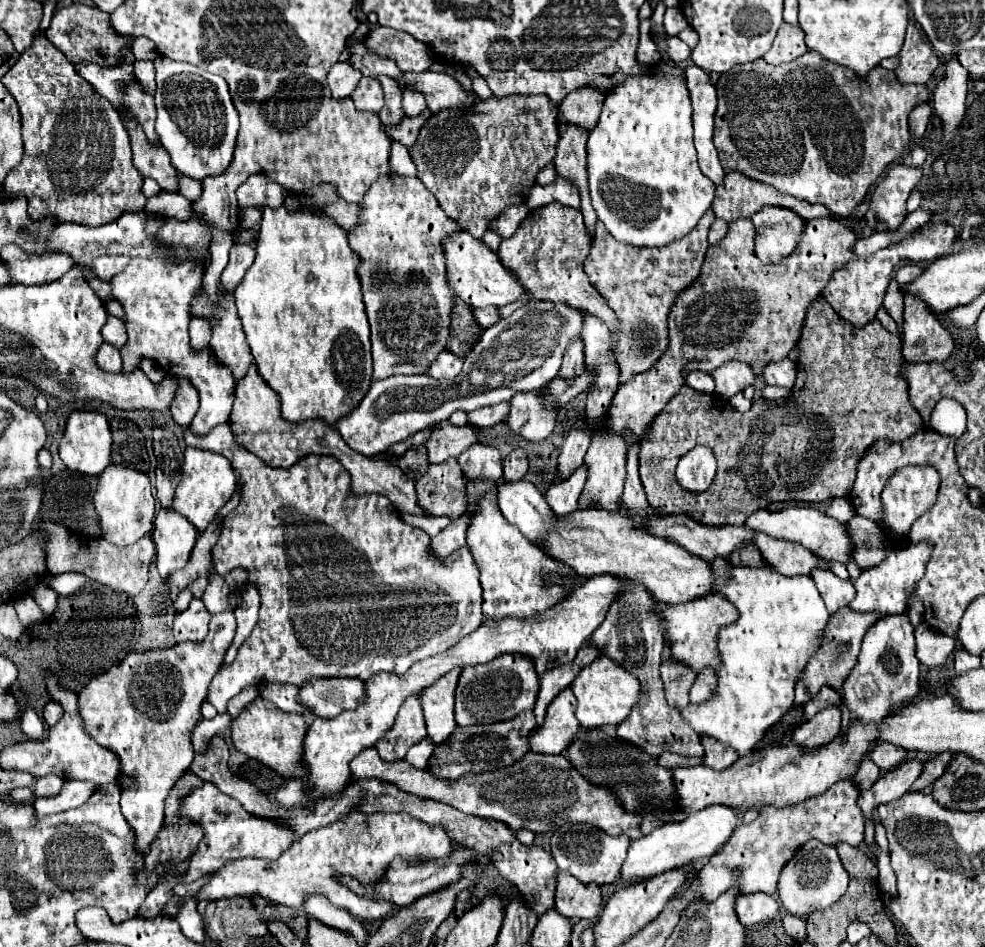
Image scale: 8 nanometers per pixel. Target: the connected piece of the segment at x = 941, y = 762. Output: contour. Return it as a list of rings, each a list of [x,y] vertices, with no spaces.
[[[949,751],[939,753],[939,755],[933,757],[933,759],[927,759],[927,761],[923,763],[923,773],[921,773],[919,779],[913,783],[911,789],[921,791],[921,789],[925,789],[927,785],[931,785],[939,775],[943,775],[943,771],[945,771],[949,759],[951,759],[951,753],[949,753]]]

